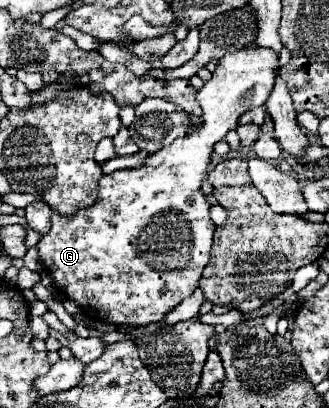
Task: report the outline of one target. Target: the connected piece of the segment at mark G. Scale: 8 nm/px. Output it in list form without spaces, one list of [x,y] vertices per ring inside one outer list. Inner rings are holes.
[[[247,48],[225,54],[219,60],[211,80],[207,80],[205,86],[197,92],[197,100],[203,108],[203,124],[199,128],[191,130],[187,136],[177,138],[171,146],[151,154],[141,168],[105,174],[99,180],[99,196],[93,206],[81,208],[73,216],[63,216],[53,210],[51,230],[41,236],[35,248],[39,250],[39,258],[51,274],[55,288],[61,288],[67,300],[77,302],[85,316],[115,326],[145,326],[163,320],[169,310],[193,294],[201,272],[209,262],[209,250],[215,232],[215,224],[209,218],[209,204],[201,194],[201,182],[207,172],[213,144],[237,126],[237,120],[243,112],[265,104],[269,92],[273,90],[277,68],[279,56],[271,52],[271,48]]]

